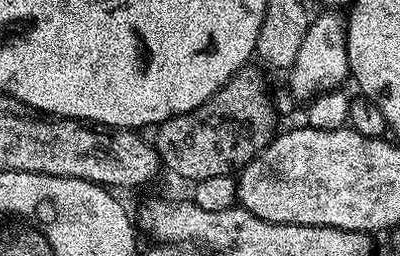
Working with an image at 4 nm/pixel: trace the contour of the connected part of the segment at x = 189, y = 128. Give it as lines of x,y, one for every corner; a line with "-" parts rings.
254,67
241,68
223,88
216,90
216,94
212,94
212,98
204,101
199,108
173,116
172,119
157,125
158,137
153,137
152,143
158,150
158,158
165,171
167,168
168,171
183,176
187,182
213,178
216,174
234,176
241,173
254,157
259,156
270,145
276,135
274,100
270,97
269,86
266,85
267,73
261,67

